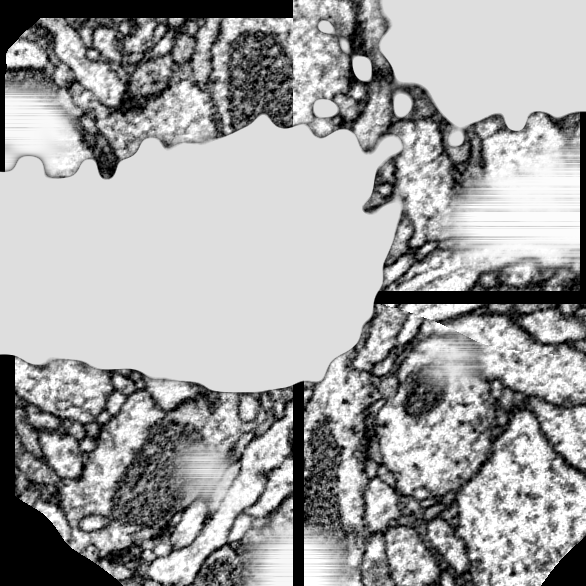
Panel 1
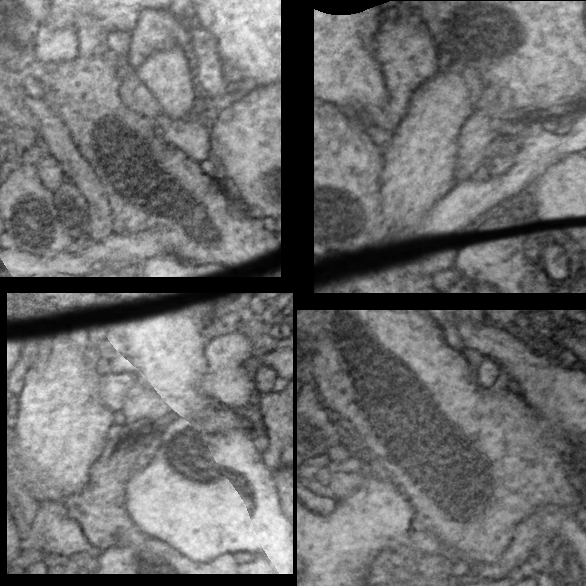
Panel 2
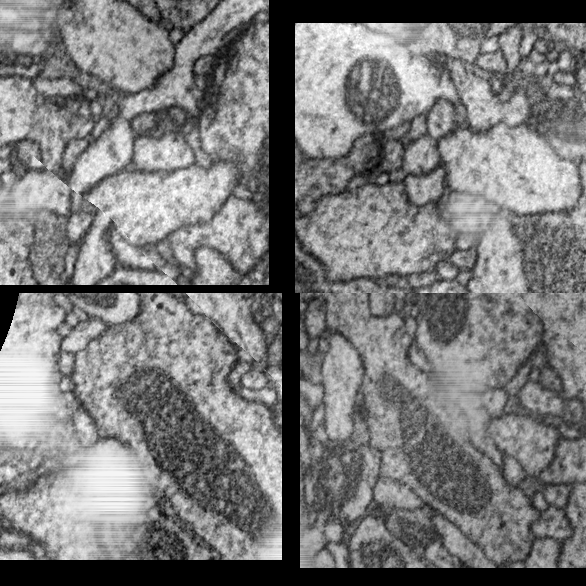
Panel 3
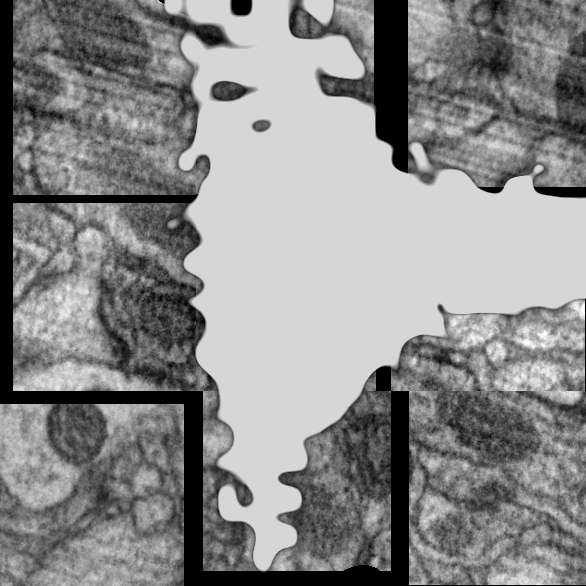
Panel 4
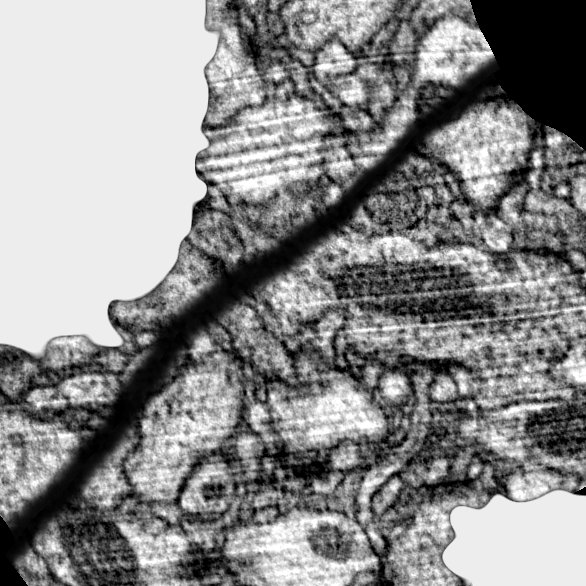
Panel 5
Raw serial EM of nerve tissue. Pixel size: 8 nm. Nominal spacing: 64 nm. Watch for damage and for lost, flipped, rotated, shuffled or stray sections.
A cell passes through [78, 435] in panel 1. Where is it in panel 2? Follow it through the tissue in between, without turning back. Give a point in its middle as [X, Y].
[31, 348]

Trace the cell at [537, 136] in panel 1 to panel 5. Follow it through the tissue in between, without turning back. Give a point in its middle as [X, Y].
[306, 551]

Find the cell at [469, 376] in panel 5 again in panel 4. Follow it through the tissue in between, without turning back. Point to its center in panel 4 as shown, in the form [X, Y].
[185, 125]

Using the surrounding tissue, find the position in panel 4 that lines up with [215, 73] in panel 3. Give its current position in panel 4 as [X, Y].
[495, 19]

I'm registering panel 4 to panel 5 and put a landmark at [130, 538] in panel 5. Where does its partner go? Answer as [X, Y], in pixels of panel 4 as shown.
[552, 103]

